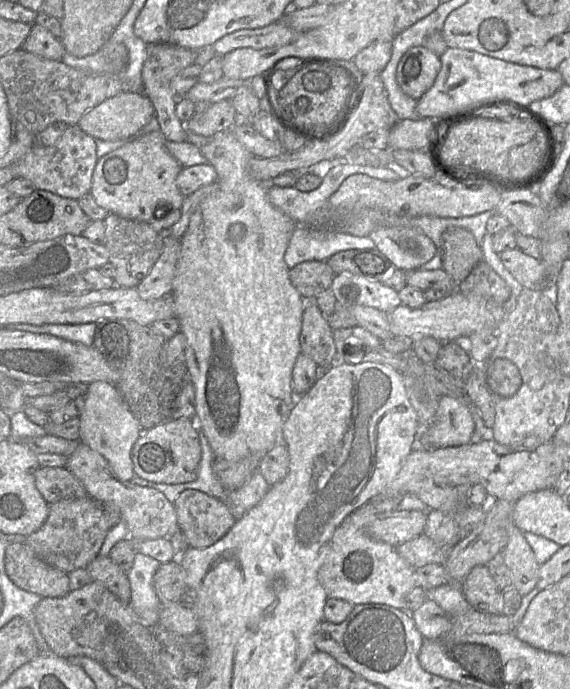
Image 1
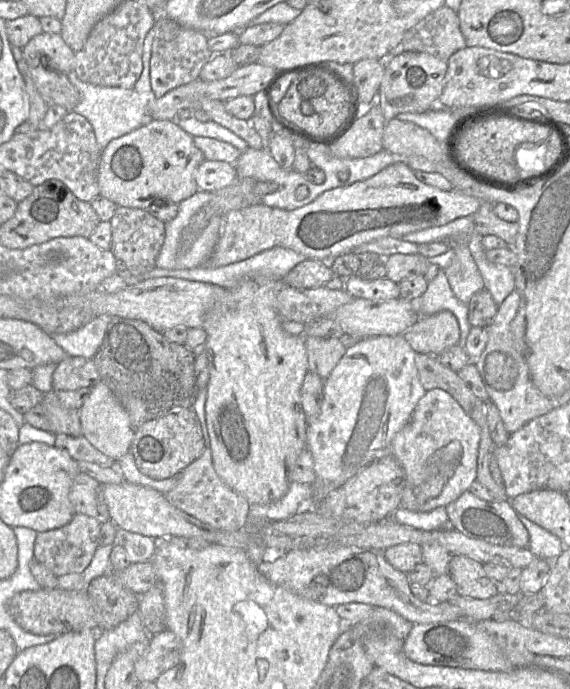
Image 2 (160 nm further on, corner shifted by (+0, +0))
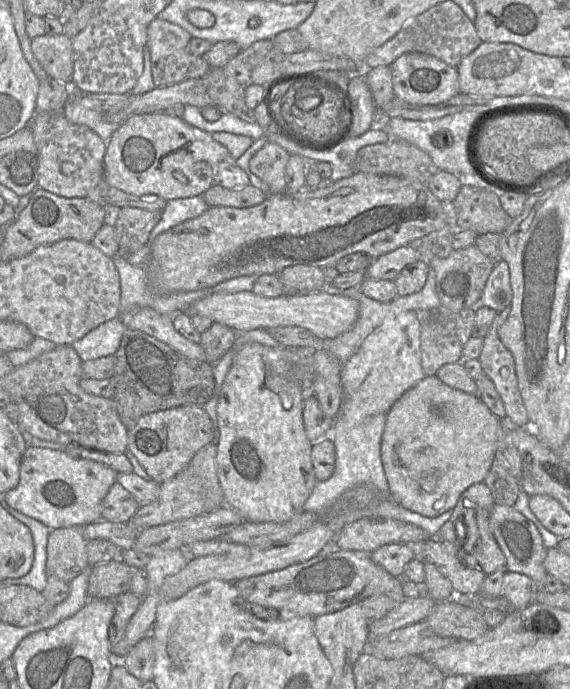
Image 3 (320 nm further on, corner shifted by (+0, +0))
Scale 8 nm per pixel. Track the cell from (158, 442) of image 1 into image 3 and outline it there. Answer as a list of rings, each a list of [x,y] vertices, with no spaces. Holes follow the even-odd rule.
[[[185,405],[142,416],[129,431],[128,450],[152,480],[162,484],[175,477],[215,438],[215,427],[203,406]]]

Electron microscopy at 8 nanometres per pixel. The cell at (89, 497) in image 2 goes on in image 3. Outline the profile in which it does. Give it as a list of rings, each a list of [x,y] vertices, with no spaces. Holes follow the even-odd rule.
[[[119,483],[111,486],[102,502],[101,517],[112,523],[129,521],[140,509],[141,504]]]

